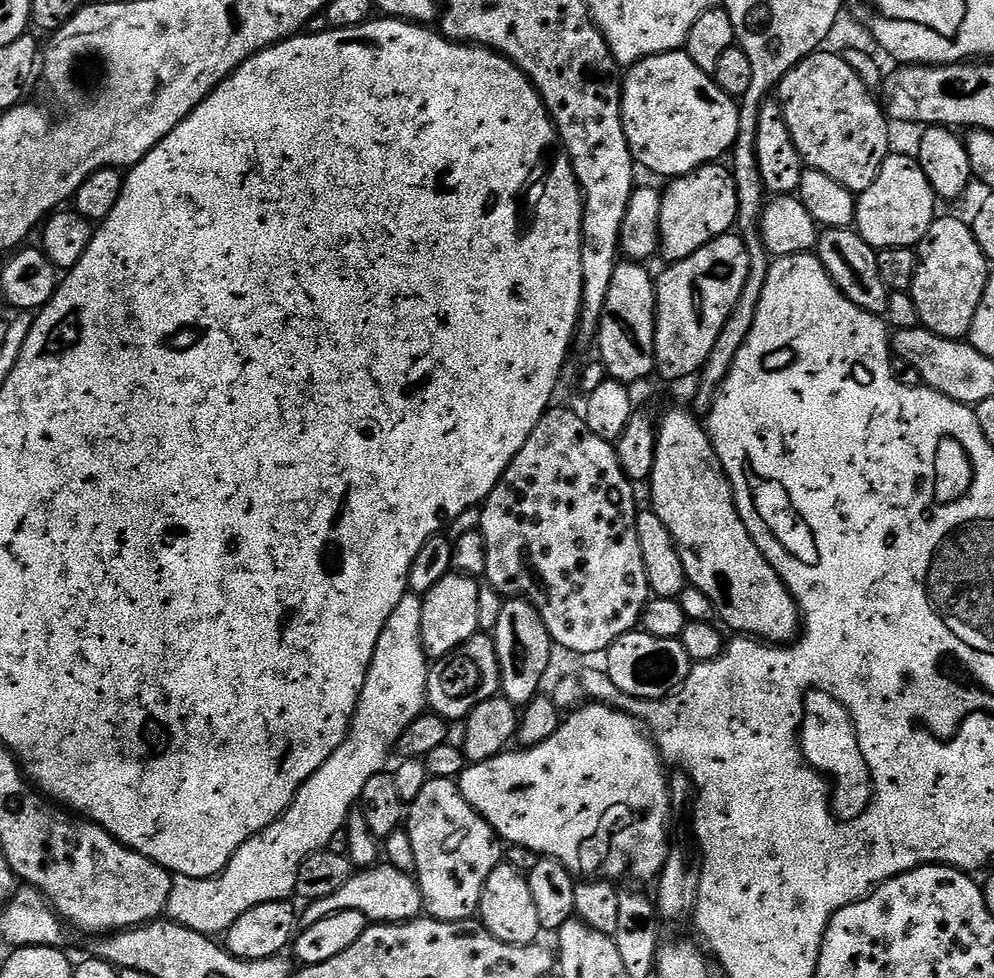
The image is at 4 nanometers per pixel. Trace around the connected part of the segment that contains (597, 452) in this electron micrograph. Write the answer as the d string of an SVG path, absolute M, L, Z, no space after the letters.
M557 406L549 407L544 416L538 422L538 426L534 426L534 430L530 434L530 438L526 438L526 446L522 446L522 450L510 462L510 466L502 474L502 478L498 482L498 486L494 486L494 490L484 501L482 507L479 509L481 520L478 524L478 531L484 535L486 542L486 580L492 583L492 588L496 592L501 592L501 597L504 598L524 598L531 600L535 604L536 609L542 614L542 622L546 622L546 630L552 636L553 644L561 644L566 646L569 650L578 651L585 658L591 657L591 652L600 652L600 654L607 653L609 646L622 634L633 631L641 623L644 615L644 607L647 606L650 599L650 589L648 586L648 579L646 578L646 566L642 562L642 546L638 546L638 530L636 529L636 517L638 515L638 507L636 508L636 492L633 481L628 479L627 474L622 470L620 460L616 457L616 449L611 443L602 438L598 438L598 434L594 434L594 430L590 430L590 426L586 426L583 415L579 411L571 412L568 408L556 408Z

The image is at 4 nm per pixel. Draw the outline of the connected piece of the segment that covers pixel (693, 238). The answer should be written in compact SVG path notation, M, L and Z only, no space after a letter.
M713 162L704 164L694 172L687 172L684 176L677 176L672 184L662 192L662 210L660 211L660 246L659 255L665 256L665 261L675 262L685 260L711 240L719 236L727 236L737 227L736 216L739 214L738 194L735 192L735 178L723 163Z

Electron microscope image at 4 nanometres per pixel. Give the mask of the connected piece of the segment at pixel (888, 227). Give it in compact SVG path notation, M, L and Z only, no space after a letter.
M890 154L874 182L865 192L859 193L854 228L871 248L915 249L930 230L932 221L937 219L936 204L937 194L917 161L911 155Z

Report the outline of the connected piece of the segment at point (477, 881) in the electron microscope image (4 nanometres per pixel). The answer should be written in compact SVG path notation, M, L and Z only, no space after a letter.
M429 779L422 794L410 802L406 831L414 850L414 875L424 895L423 911L431 919L471 920L480 911L486 878L502 860L502 844L492 825L466 802L456 780Z

